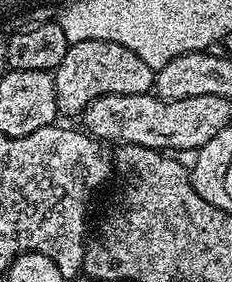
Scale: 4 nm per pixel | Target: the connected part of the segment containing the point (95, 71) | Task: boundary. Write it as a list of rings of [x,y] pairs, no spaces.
[[[105,39],[70,43],[65,59],[61,59],[53,71],[57,107],[64,118],[78,118],[87,105],[99,97],[151,93],[155,87],[155,74],[156,70],[151,69],[141,55],[133,55],[133,51],[129,51],[129,47],[121,47],[121,43],[109,43]]]

